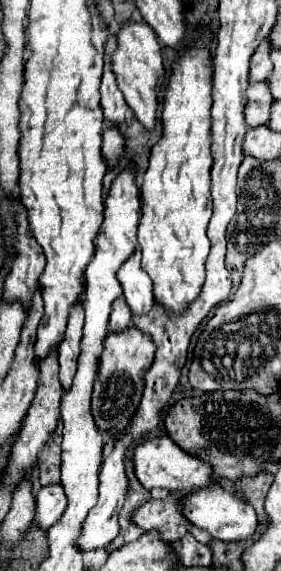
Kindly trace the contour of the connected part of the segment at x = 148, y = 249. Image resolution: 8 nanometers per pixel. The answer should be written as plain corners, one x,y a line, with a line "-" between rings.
196,41
192,49
184,49
178,63
172,67
172,77
164,97
164,113
162,125
164,135
152,147
150,165
144,173
142,183
142,219
138,225
138,243
142,249
142,269
140,269
140,251
136,249
132,257
120,267
118,281
124,289
124,299
132,309
132,315
146,315
148,309
160,303
170,313
184,313
188,303
194,303
204,285
204,263
210,251
210,239
206,235
208,219
212,215
212,197
210,197
210,107
212,107
212,61
210,61
210,47
206,41

